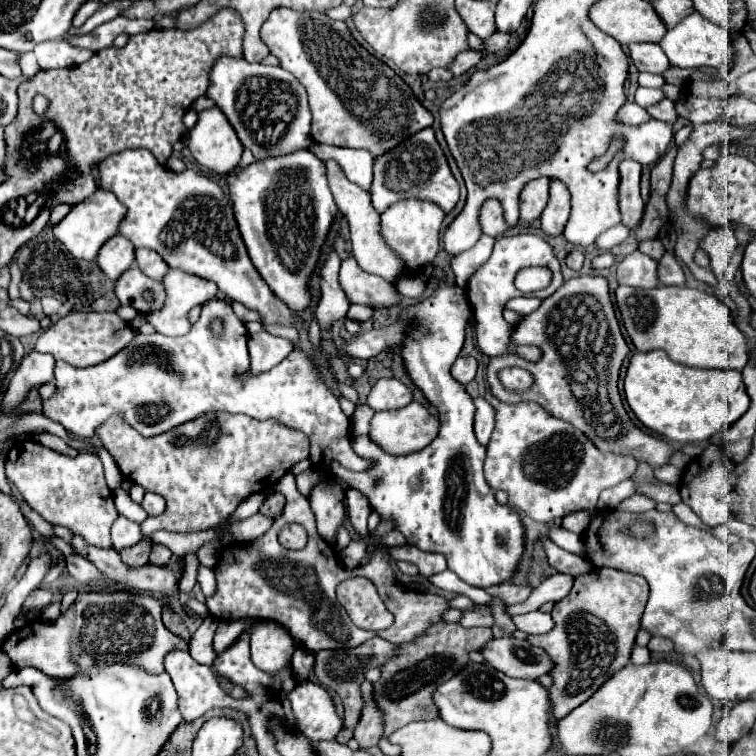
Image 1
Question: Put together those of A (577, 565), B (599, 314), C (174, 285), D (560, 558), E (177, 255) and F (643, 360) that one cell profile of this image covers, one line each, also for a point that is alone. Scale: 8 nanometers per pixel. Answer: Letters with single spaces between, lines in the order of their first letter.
A D
B
C
E
F

